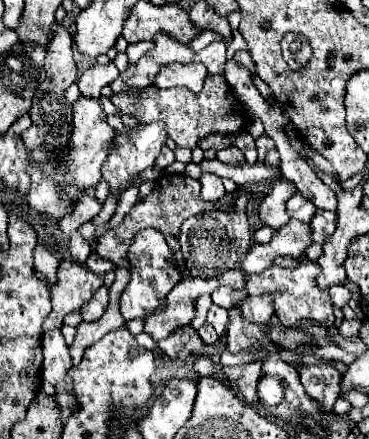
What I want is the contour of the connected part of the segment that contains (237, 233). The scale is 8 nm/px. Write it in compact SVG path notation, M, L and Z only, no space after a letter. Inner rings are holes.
M235 193L241 203L237 203L237 211L205 211L197 217L187 219L181 225L179 233L179 243L181 251L187 263L187 271L191 275L221 275L227 269L241 267L241 259L247 255L249 245L251 245L251 231L249 231L249 221L245 215L247 201L251 195L241 195Z

